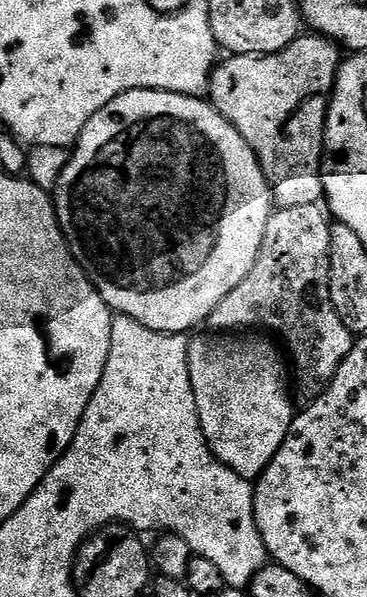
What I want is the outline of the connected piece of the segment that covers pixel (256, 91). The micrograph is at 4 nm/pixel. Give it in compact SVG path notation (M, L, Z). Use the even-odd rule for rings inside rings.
M301 34L301 35L299 35L299 36L297 36L297 38L296 38L296 40L295 40L295 41L294 41L294 43L292 43L292 44L291 44L291 45L290 45L290 46L286 46L286 47L285 47L285 48L284 48L284 49L283 49L283 50L282 50L282 51L281 51L281 52L275 52L275 53L274 53L274 54L270 54L270 55L269 55L269 56L237 56L237 55L235 55L235 54L232 54L232 55L229 55L229 56L228 56L228 57L227 57L227 58L224 58L224 59L228 59L228 60L224 60L224 59L221 59L221 60L220 60L220 61L219 61L219 63L217 63L217 65L216 65L216 67L215 67L215 68L213 68L213 70L212 70L212 79L211 79L211 81L210 81L210 103L211 103L211 105L212 105L212 107L214 107L214 108L217 108L217 109L218 109L218 110L219 110L219 112L220 112L220 113L221 113L221 114L222 114L222 115L224 115L224 117L226 117L226 119L227 119L227 120L228 120L228 121L230 121L230 123L232 123L232 125L233 125L233 126L234 126L234 130L238 130L238 134L242 134L242 138L243 138L243 139L244 139L244 141L246 141L246 142L247 142L247 144L248 144L248 145L249 145L249 146L250 146L250 150L251 150L251 151L252 151L252 152L253 152L253 153L254 153L254 154L255 154L255 156L256 156L256 159L257 159L257 160L259 160L259 162L260 162L260 168L261 168L261 170L262 170L262 171L263 171L263 172L264 172L264 177L265 177L265 178L266 178L266 182L267 182L267 183L268 183L268 188L269 188L269 190L270 190L270 191L272 191L272 202L273 202L273 205L275 205L275 207L276 207L276 208L289 208L289 207L290 207L290 206L310 206L310 205L311 205L311 204L319 204L319 203L321 203L321 201L323 201L323 200L324 200L324 183L323 183L323 182L321 182L321 181L320 181L320 173L321 173L321 171L322 171L322 161L323 161L323 159L324 159L324 121L325 121L325 119L326 119L326 112L325 112L325 108L326 108L326 104L325 104L325 101L323 101L323 102L322 102L322 101L320 101L320 100L312 100L312 99L314 99L314 98L315 98L315 96L318 96L318 95L320 95L320 94L324 94L324 95L327 95L327 94L328 94L328 93L329 93L329 92L330 92L330 91L331 91L331 90L332 90L332 89L333 89L333 88L335 88L335 87L336 87L336 73L337 73L337 72L339 72L339 71L340 71L340 66L341 66L341 63L342 63L342 55L341 55L341 56L340 56L340 53L342 53L342 52L341 52L341 49L340 49L340 48L339 48L339 47L337 47L337 45L336 45L336 44L335 44L335 43L333 43L333 41L332 41L332 40L330 40L330 39L328 39L328 37L327 37L327 36L323 36L323 35L316 35L316 34L309 34L309 35L310 35L310 36L307 36L307 34ZM306 100L312 100L312 101L310 101L310 102L309 102L309 104L308 104L308 124L292 124L292 114L293 114L293 113L294 113L294 112L295 112L295 111L296 111L296 110L297 110L297 108L298 108L298 106L299 106L299 105L300 105L300 104L301 104L301 103L302 103L302 102L304 102L304 101L306 101Z

